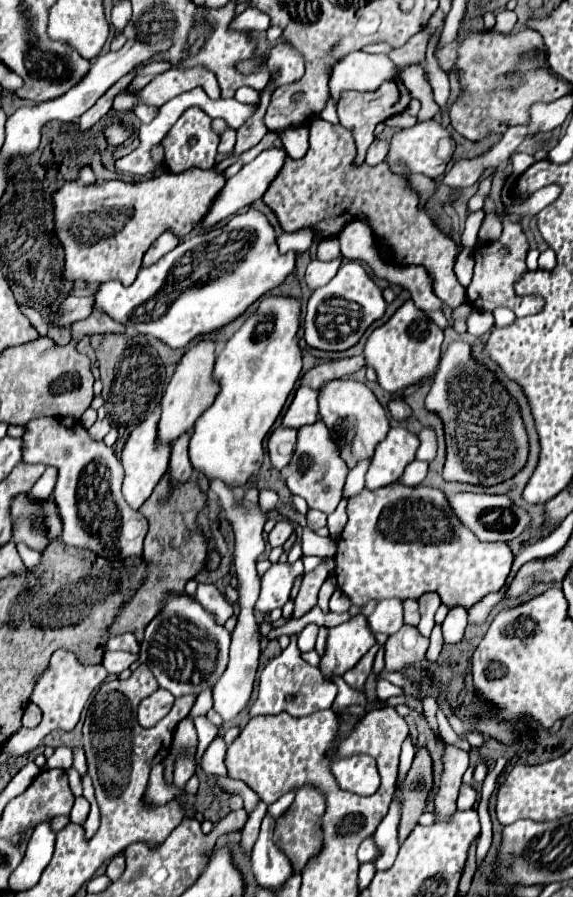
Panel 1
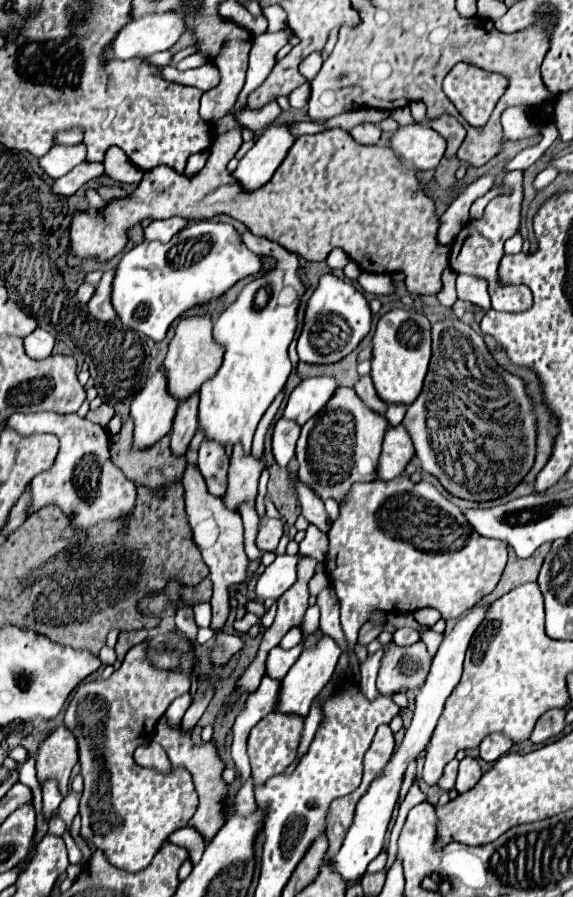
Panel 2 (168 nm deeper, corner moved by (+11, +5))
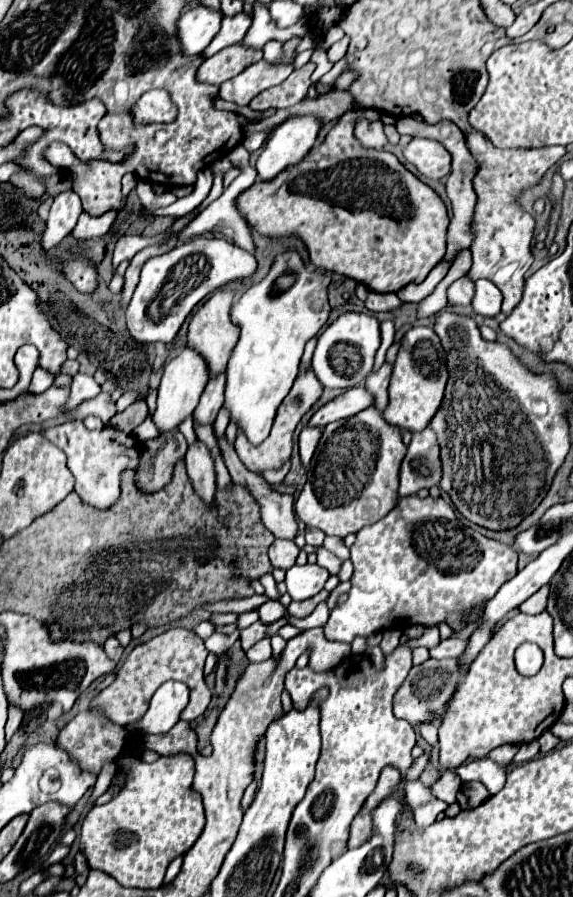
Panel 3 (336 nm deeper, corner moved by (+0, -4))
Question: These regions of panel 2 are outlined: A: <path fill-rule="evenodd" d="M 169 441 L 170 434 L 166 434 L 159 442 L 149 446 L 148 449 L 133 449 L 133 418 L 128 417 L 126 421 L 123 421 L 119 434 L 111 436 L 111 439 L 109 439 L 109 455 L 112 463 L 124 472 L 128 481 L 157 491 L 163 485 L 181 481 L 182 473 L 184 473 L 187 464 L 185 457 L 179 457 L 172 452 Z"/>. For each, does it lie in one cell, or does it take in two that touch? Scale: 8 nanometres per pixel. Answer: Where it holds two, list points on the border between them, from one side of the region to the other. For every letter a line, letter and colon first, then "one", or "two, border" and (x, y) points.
A: one

